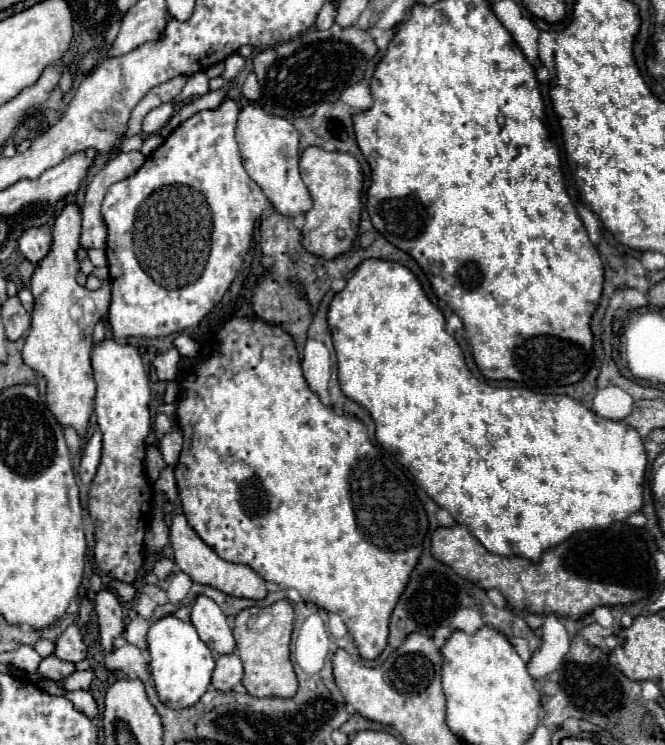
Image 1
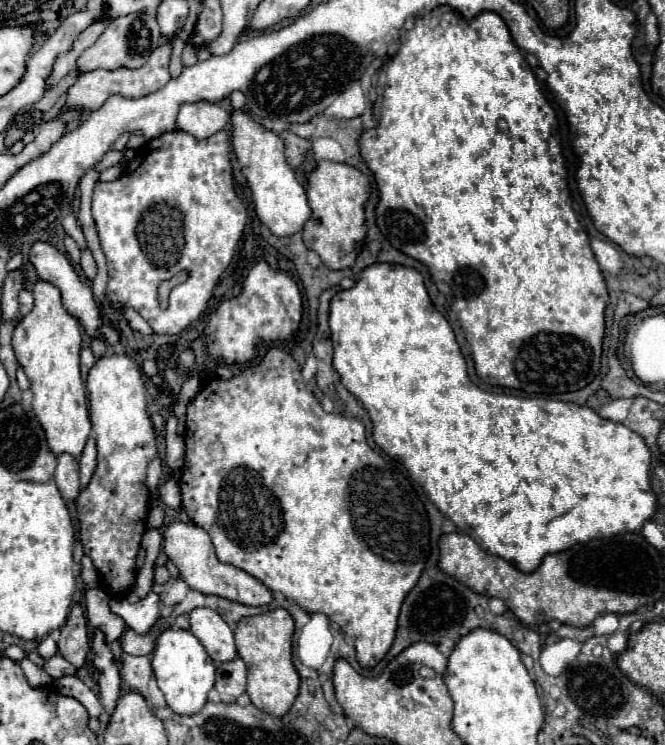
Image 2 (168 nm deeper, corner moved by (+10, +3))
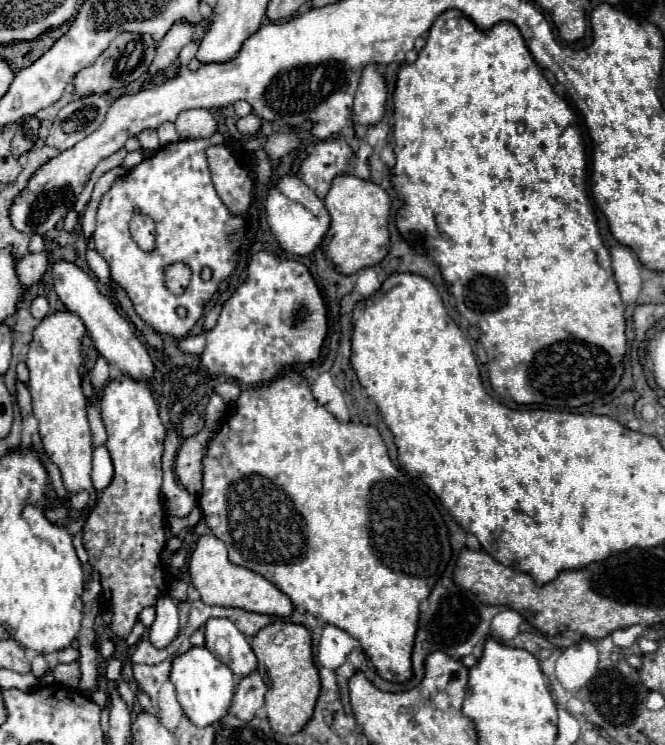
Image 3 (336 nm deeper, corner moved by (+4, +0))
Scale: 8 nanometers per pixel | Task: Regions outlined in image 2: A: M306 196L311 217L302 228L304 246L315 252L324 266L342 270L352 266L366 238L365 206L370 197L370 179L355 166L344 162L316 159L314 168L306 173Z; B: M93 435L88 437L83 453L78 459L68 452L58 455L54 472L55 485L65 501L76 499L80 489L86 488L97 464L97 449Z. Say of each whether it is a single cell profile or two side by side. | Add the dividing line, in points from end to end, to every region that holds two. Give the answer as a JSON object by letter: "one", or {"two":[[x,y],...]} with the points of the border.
{"A":"one","B":{"two":[[78,459],[77,470],[80,488]]}}

